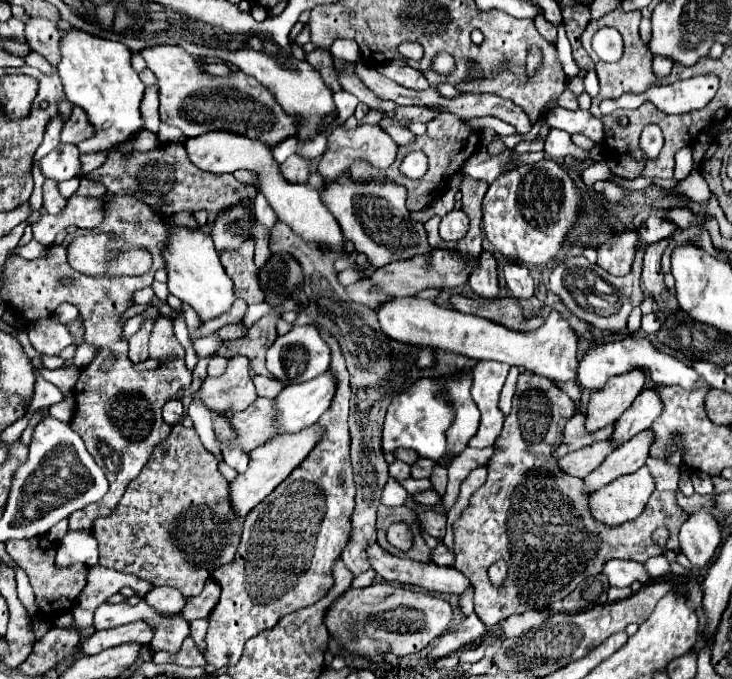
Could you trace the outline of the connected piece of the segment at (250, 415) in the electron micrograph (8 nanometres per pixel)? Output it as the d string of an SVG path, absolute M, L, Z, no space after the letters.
M257 398L247 410L237 412L229 418L229 426L235 432L235 438L229 442L219 442L219 450L223 452L223 444L231 444L243 448L243 452L251 452L255 446L265 444L269 438L275 436L273 428L273 408L275 400Z

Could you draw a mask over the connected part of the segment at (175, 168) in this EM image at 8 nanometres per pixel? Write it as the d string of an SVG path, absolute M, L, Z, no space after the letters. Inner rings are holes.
M165 144L151 152L133 152L129 158L123 158L117 152L111 152L103 166L99 166L95 172L87 174L87 178L101 182L107 188L107 194L125 194L143 200L149 206L161 206L165 212L197 212L205 210L211 218L215 218L223 208L233 208L235 204L255 204L255 186L241 184L235 180L233 174L211 174L195 168L191 160L187 158L183 144Z

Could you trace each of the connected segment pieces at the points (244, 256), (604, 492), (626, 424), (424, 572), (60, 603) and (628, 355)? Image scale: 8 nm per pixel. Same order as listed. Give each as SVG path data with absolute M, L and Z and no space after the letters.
M247 236L243 248L237 248L235 252L223 252L221 262L225 264L225 270L235 284L237 298L243 298L247 304L261 304L265 296L255 278L257 268L253 264L253 246L253 238Z
M643 466L635 474L621 476L593 492L589 496L589 512L601 524L619 526L623 522L635 520L643 512L653 490L653 476Z
M645 388L635 398L631 408L627 408L619 416L619 420L615 422L615 428L613 428L613 434L611 434L609 442L613 446L621 446L627 440L631 440L635 434L647 430L651 426L651 422L661 414L661 408L663 408L663 404L661 404L657 392Z
M377 542L367 548L367 556L373 570L387 582L413 584L431 592L451 592L451 594L463 594L469 588L469 580L455 568L437 566L433 562L399 558L379 548Z
M47 536L29 538L29 540L7 540L7 552L9 556L13 556L13 562L17 562L17 566L21 566L27 572L33 592L35 592L37 608L43 618L55 620L59 614L73 608L77 596L81 594L81 588L85 586L85 574L87 574L85 564L73 564L65 568L57 566L55 564L57 544L49 542Z
M629 336L627 340L617 340L617 342L609 342L609 344L599 344L591 350L591 354L587 354L581 360L581 376L583 376L583 384L591 386L589 390L601 390L605 386L605 382L611 376L617 374L625 374L633 368L639 370L647 370L651 382L655 384L665 384L665 386L681 386L683 390L695 390L695 388L711 388L703 376L699 376L691 366L687 366L685 362L667 356L659 350L655 350L647 338L637 338L637 336Z

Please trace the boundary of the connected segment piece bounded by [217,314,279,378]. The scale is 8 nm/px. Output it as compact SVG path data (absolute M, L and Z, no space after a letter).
M269 314L269 316L261 318L257 324L253 324L249 328L249 334L245 338L237 338L237 340L225 342L217 350L217 356L223 356L223 358L233 358L237 354L249 356L251 366L253 366L253 370L257 374L273 378L265 368L265 352L277 338L277 330L275 330L275 322L277 320L279 320L279 314Z

